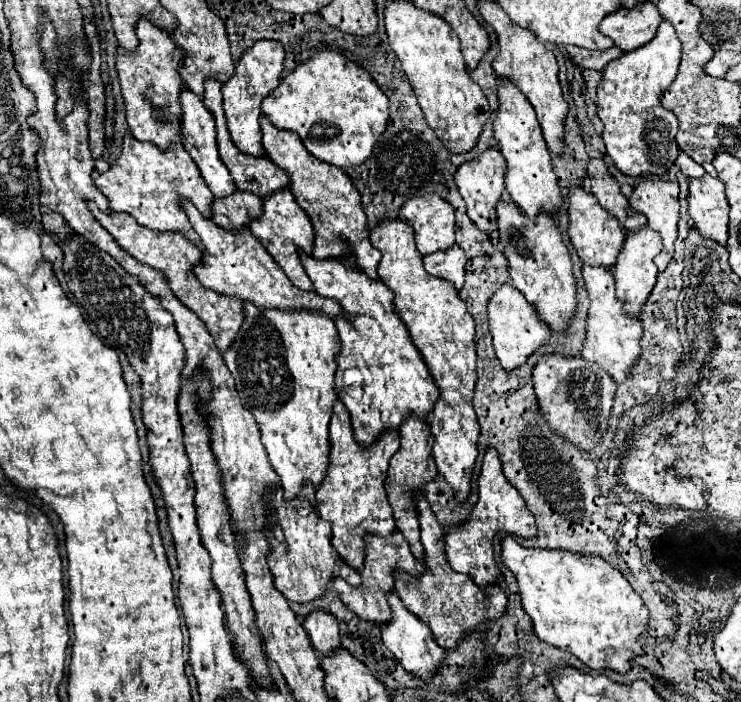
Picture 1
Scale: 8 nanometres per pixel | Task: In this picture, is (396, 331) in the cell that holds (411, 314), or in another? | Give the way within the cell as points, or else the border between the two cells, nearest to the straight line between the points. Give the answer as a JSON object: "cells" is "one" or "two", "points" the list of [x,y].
{"cells":"two","points":[[393,294],[395,312],[405,322],[405,326],[407,326],[407,330],[409,330],[411,335],[412,343],[418,349]]}

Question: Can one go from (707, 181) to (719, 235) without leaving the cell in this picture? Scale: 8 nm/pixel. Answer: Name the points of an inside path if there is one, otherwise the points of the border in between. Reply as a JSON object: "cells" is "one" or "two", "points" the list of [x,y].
{"cells":"one","points":[[705,202],[699,216]]}

